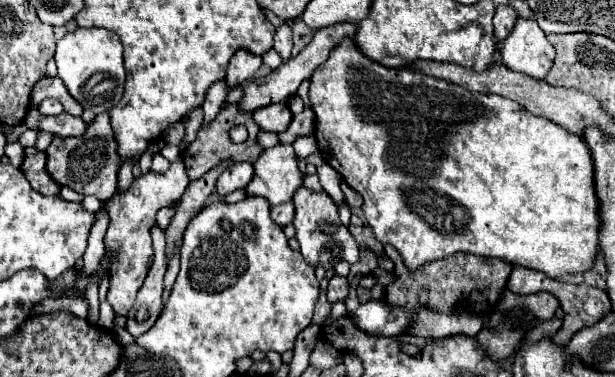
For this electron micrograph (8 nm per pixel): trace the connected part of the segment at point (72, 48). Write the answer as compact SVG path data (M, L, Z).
M76 28L56 44L58 78L64 82L72 98L94 114L112 110L124 92L124 59L120 38L106 28Z

